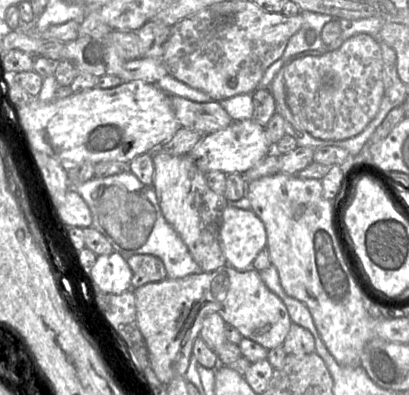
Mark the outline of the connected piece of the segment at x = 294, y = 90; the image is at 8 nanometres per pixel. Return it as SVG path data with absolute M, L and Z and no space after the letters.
M359 33L345 40L335 50L286 63L279 72L283 76L286 103L296 123L317 139L343 140L361 133L376 116L384 92L382 69L382 53L378 42L369 34Z

